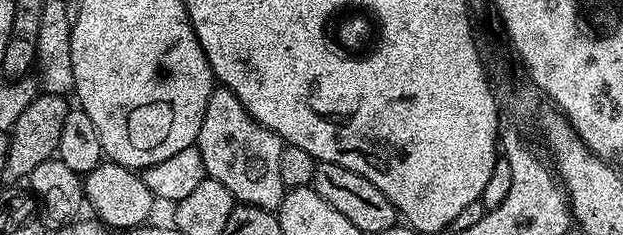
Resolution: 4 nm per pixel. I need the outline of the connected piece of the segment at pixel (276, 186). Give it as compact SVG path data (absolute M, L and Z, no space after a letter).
M216 87L212 91L208 107L204 111L204 123L200 123L196 144L204 161L206 176L216 179L216 183L224 183L224 187L232 191L235 202L271 211L277 210L287 190L286 184L280 179L280 151L284 142L268 126L260 124L231 89Z

